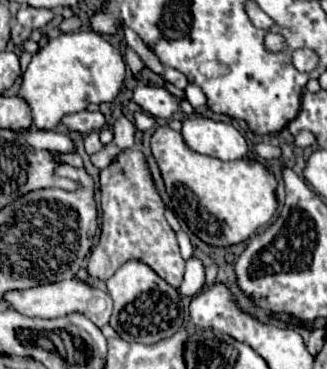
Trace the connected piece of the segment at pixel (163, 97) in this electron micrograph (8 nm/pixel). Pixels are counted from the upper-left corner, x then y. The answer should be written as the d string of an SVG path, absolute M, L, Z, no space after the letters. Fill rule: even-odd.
M136 86L134 88L134 102L142 108L142 112L154 118L170 118L178 112L178 98L172 96L166 88L156 86Z

